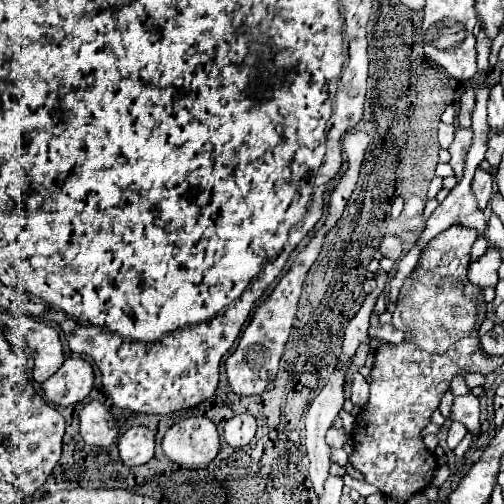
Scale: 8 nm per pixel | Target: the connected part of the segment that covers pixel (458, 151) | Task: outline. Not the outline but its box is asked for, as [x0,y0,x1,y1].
[448,128,472,178]

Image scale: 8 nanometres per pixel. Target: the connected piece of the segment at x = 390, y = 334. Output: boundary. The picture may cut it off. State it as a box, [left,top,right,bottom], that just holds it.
[368,324,404,344]

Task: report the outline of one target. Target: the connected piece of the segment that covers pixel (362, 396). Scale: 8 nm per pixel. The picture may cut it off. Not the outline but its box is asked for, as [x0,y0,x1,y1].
[350,374,368,408]

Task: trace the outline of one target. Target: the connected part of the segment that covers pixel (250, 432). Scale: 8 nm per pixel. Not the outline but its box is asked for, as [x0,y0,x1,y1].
[224,414,256,448]

